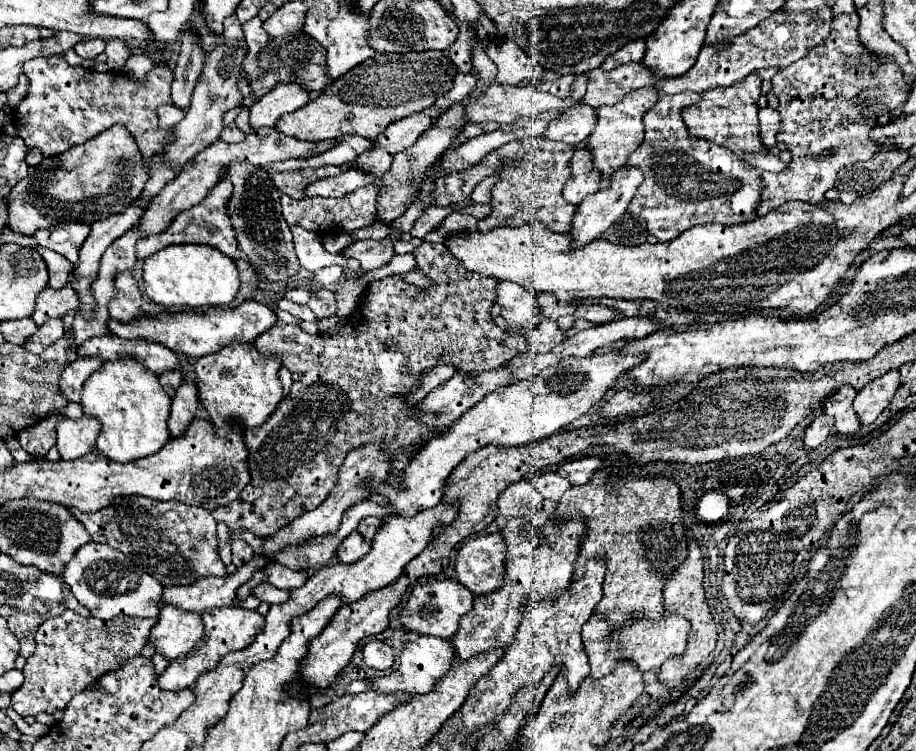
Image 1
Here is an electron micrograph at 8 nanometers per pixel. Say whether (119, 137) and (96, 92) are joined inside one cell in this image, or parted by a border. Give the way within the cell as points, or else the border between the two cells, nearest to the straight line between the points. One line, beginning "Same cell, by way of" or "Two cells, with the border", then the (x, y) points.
Two cells, with the border (66, 152), (73, 146), (84, 144), (87, 140), (102, 134), (111, 126), (122, 124), (135, 139), (139, 154), (142, 155), (144, 167), (148, 169)

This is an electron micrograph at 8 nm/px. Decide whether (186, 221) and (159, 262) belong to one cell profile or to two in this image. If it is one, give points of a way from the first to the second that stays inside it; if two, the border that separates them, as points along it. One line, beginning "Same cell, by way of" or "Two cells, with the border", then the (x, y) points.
Two cells, with the border (141, 260), (148, 258), (151, 254), (155, 254), (155, 252), (167, 246), (171, 246), (171, 244), (201, 243), (218, 248), (224, 255), (236, 261)

